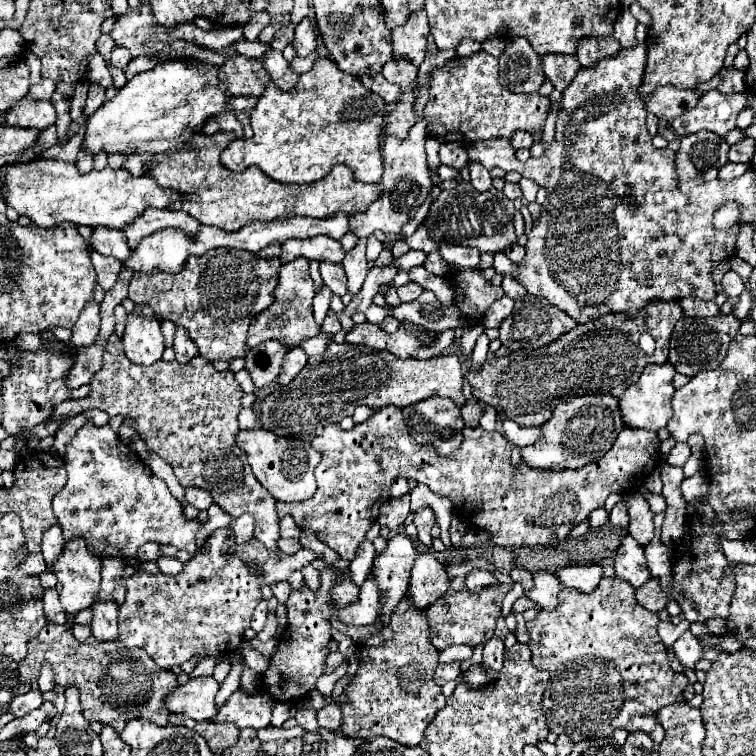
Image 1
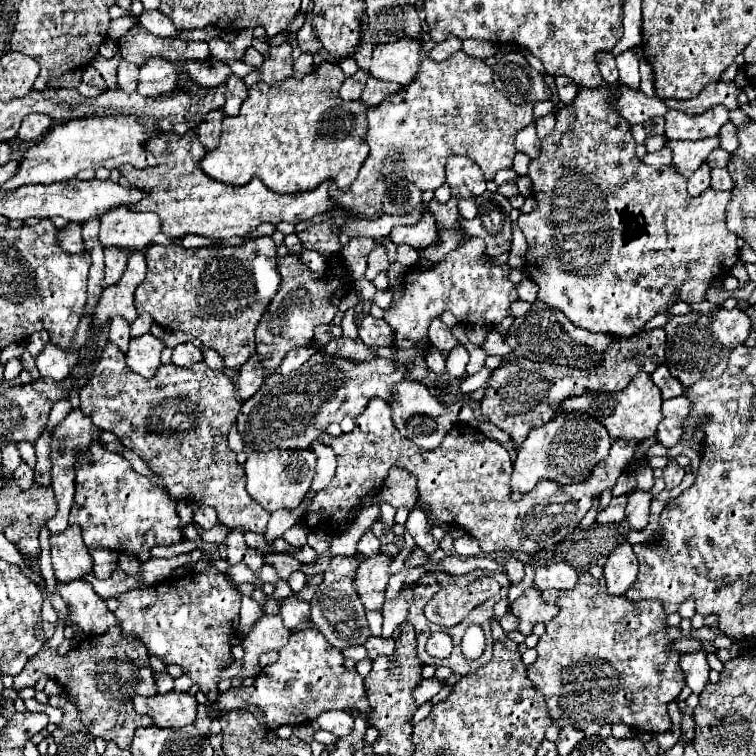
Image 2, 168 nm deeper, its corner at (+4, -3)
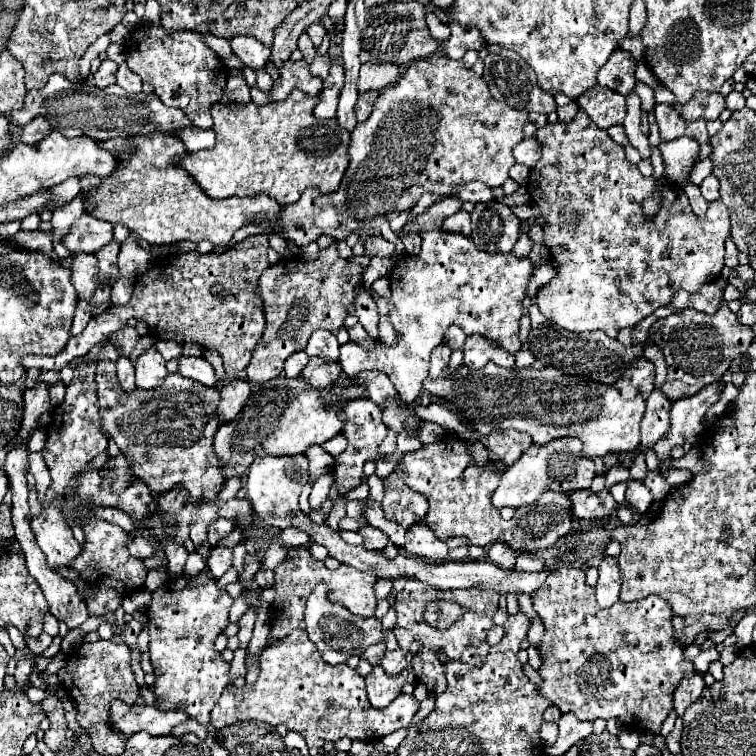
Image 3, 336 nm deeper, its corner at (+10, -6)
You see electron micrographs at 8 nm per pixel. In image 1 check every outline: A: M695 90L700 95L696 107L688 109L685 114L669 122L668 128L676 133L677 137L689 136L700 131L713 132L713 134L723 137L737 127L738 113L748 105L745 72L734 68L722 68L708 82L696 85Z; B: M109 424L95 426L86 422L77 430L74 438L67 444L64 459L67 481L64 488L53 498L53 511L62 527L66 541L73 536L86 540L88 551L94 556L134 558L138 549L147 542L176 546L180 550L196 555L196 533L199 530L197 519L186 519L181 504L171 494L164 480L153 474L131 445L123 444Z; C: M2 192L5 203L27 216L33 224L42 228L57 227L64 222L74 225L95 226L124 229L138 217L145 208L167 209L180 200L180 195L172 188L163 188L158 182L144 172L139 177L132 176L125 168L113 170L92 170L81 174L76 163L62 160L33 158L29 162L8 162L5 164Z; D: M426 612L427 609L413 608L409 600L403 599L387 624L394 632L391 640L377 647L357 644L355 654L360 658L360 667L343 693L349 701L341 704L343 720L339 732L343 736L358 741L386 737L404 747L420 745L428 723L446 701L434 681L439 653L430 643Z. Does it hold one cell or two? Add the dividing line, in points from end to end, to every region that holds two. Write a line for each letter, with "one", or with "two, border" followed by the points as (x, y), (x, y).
A: two, border (746, 93), (724, 94), (720, 91), (708, 90), (700, 95)
B: one
C: one
D: one

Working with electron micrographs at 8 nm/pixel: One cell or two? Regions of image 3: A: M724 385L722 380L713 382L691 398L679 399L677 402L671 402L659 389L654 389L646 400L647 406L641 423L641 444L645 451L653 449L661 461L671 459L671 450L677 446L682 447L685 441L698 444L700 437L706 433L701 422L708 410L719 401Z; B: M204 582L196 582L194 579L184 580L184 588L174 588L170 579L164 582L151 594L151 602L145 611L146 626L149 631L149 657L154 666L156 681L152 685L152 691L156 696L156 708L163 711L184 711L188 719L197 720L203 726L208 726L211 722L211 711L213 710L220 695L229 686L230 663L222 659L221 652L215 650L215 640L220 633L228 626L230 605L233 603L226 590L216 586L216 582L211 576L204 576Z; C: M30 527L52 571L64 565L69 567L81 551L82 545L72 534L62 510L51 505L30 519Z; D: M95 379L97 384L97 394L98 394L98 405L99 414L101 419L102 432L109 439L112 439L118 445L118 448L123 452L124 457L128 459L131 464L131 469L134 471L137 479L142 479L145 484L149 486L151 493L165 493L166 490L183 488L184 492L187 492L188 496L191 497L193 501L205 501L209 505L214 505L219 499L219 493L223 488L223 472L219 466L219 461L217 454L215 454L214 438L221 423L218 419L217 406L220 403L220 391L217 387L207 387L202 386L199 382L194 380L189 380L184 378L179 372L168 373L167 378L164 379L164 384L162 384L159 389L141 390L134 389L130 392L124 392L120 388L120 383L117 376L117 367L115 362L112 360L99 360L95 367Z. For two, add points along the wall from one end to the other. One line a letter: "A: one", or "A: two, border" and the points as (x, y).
A: two, border (671, 402), (669, 408), (669, 428), (652, 446), (653, 448)
B: one
C: one
D: one

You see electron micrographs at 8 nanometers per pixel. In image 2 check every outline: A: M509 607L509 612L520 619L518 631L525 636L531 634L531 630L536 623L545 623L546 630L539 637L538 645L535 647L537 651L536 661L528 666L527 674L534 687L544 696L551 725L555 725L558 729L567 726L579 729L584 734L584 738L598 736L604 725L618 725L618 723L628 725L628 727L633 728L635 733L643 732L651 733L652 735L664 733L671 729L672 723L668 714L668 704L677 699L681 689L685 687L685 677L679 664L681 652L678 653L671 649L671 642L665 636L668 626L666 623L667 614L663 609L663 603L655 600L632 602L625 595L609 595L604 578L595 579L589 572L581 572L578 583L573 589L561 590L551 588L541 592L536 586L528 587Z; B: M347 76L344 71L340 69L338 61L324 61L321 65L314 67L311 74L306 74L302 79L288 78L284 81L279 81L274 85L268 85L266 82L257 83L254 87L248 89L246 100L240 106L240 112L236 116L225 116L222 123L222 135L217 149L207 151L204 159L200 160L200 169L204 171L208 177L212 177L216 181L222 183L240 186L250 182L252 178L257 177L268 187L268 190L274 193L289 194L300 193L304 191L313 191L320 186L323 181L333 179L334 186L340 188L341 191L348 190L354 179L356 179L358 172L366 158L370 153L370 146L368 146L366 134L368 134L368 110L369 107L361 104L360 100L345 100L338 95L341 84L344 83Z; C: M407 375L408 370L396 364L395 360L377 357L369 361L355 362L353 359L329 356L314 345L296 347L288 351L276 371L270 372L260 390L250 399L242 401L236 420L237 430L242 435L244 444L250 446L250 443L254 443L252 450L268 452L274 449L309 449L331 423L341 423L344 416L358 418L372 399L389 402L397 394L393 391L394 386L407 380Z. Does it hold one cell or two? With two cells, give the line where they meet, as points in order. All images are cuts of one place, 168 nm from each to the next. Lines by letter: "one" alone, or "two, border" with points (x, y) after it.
A: two, border (542, 592), (543, 600), (546, 603), (550, 602), (557, 609), (556, 613), (544, 622)
B: one
C: two, border (316, 348), (298, 368), (287, 375), (275, 371)

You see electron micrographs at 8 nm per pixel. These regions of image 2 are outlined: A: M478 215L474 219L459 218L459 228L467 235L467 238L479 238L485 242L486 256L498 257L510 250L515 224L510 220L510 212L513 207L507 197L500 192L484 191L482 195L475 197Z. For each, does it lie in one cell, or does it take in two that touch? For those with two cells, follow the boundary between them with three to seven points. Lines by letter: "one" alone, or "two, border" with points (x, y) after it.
A: one

